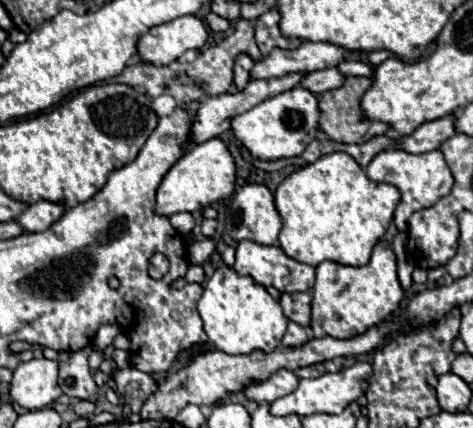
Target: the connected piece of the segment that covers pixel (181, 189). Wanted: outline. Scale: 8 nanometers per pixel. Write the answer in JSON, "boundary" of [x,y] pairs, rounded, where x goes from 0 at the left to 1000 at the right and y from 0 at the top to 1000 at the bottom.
{"boundary":[[[446,322],[412,346],[395,346],[391,360],[357,393],[332,439],[328,500],[366,505],[374,495],[412,495],[433,481],[488,458],[497,439],[497,379],[480,341],[463,322]]]}

